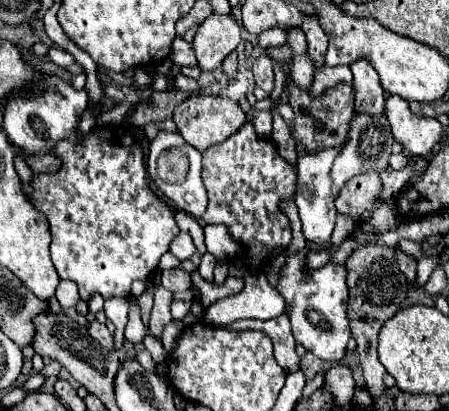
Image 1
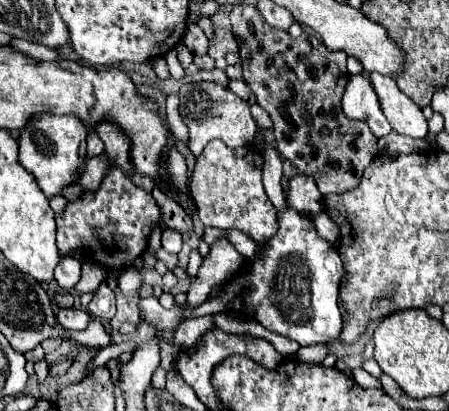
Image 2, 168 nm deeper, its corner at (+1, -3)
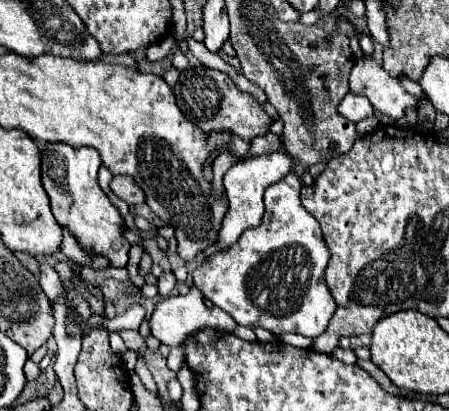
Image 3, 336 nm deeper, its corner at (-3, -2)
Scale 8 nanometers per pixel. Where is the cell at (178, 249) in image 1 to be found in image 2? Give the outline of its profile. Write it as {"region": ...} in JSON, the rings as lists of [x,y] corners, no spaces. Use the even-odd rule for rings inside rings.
{"region":[[[164,228],[162,230],[162,248],[170,254],[178,254],[182,248],[182,236],[174,228]]]}

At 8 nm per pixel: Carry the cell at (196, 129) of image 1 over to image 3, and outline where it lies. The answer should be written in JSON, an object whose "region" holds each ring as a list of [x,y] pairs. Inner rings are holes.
{"region":[[[202,65],[188,67],[184,73],[180,73],[180,81],[174,87],[174,95],[184,117],[196,127],[200,127],[206,135],[214,131],[232,131],[242,141],[250,143],[250,139],[254,139],[256,135],[268,133],[272,125],[272,119],[264,113],[260,103],[250,93],[242,93],[230,81],[230,77],[218,69]]]}

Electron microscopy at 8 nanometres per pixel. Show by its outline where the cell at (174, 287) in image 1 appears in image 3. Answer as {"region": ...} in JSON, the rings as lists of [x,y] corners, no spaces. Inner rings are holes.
{"region":[[[164,271],[160,277],[158,277],[158,289],[160,289],[160,295],[162,297],[168,297],[170,291],[174,289],[176,285],[176,277],[172,271]]]}

